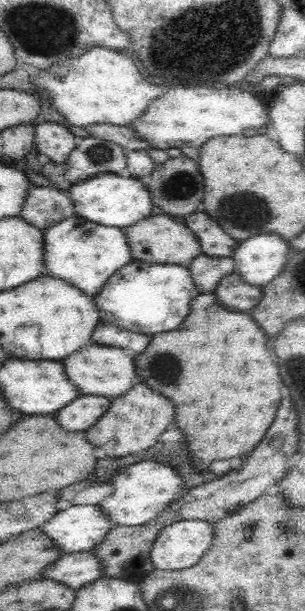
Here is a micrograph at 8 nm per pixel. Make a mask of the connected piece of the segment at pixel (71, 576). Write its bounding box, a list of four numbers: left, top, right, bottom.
[39,551,101,591]

